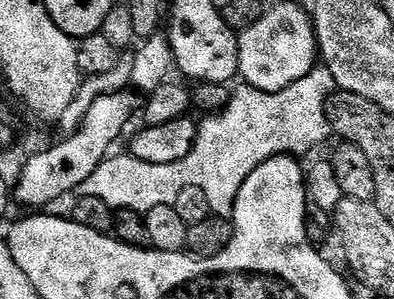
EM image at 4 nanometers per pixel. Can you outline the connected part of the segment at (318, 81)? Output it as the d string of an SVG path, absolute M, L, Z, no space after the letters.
M317 64L302 80L290 84L282 92L273 94L262 94L259 92L244 92L248 94L235 94L229 97L227 106L218 114L203 119L200 131L195 131L192 150L180 162L174 164L146 164L142 160L132 157L131 153L124 152L121 158L109 156L104 159L94 173L80 185L79 196L98 196L106 200L106 204L113 211L136 210L142 215L147 214L150 208L159 206L170 206L178 196L178 192L187 186L197 186L206 192L206 200L210 200L212 214L218 218L231 219L232 205L240 191L240 186L266 160L270 160L279 154L291 154L301 156L307 150L323 144L330 138L330 127L324 109L328 103L328 97L337 89L337 84L328 75L323 65Z

